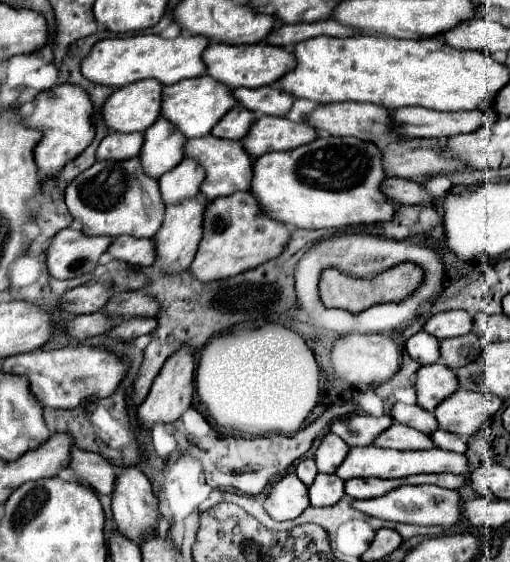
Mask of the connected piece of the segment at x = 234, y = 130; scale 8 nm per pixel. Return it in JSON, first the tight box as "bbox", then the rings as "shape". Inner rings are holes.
{"bbox":[210,107,254,141],"shape":[[[234,107],[214,125],[210,133],[214,137],[240,141],[240,135],[244,135],[244,131],[248,131],[248,127],[252,125],[252,119],[254,119],[252,111],[244,111],[244,107]]]}

